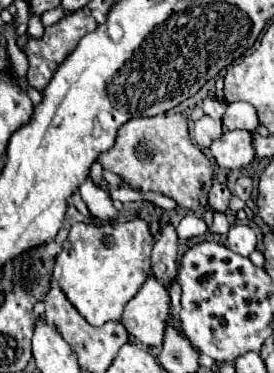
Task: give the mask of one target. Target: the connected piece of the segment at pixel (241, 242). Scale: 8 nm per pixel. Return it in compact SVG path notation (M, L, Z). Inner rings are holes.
M236 224L228 232L228 248L242 256L250 256L256 250L256 234L250 226Z

